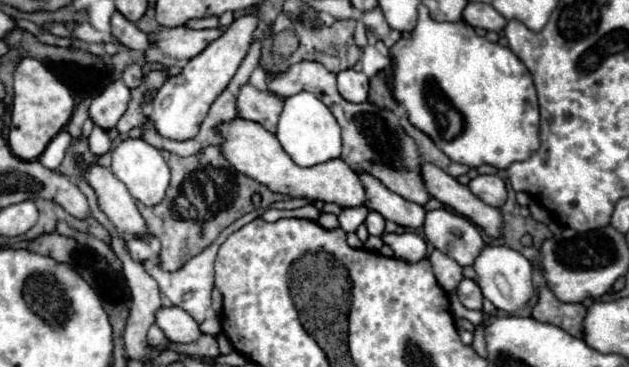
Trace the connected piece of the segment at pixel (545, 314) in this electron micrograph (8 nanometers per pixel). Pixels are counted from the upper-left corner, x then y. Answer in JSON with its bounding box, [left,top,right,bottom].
[533,287,587,337]

